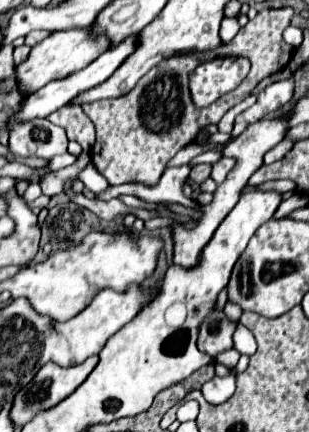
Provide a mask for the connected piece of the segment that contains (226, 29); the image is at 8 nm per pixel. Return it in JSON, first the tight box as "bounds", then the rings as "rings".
{"bounds":[219,17,240,43],"rings":[[[225,17],[220,25],[219,36],[224,43],[227,43],[235,37],[239,30],[240,26],[237,19],[227,19]]]}

